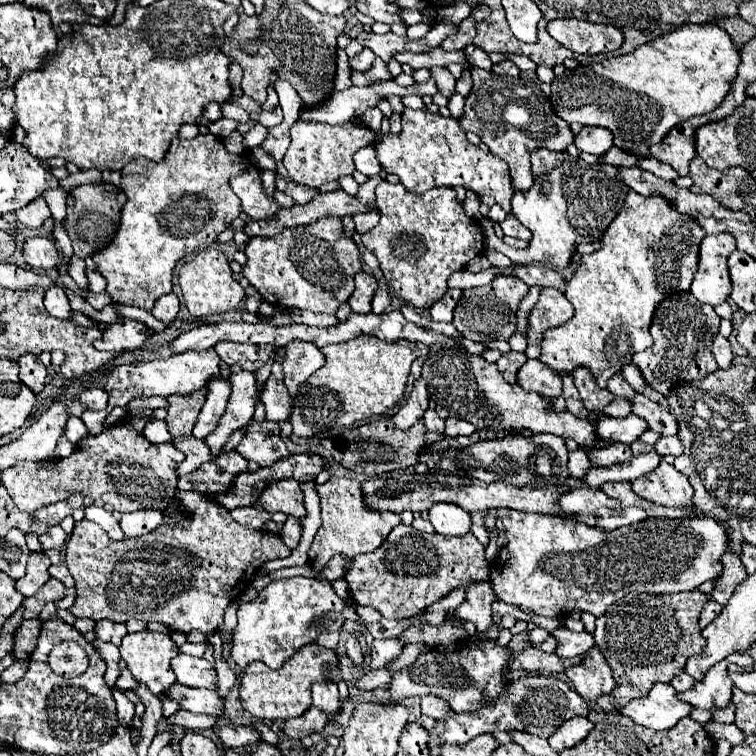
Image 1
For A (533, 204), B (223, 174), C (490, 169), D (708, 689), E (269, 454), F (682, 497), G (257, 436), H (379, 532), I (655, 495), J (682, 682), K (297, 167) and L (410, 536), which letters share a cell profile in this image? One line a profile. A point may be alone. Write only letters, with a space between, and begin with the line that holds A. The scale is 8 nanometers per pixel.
A
B
C
D
E G
F I
H
J
K
L

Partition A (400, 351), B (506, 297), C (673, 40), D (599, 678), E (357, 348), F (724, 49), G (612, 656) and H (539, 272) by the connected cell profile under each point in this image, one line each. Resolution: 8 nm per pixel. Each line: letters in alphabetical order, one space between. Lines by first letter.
A E
B
C F
D
G
H

